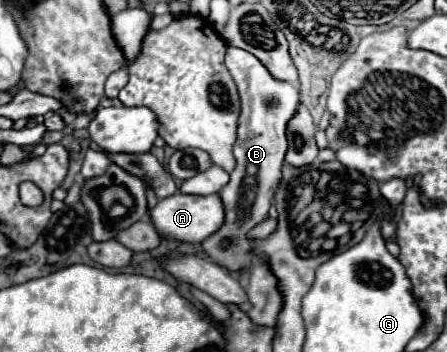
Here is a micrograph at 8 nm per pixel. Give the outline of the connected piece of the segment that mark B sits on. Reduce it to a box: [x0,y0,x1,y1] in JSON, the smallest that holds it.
[202,47,302,273]

